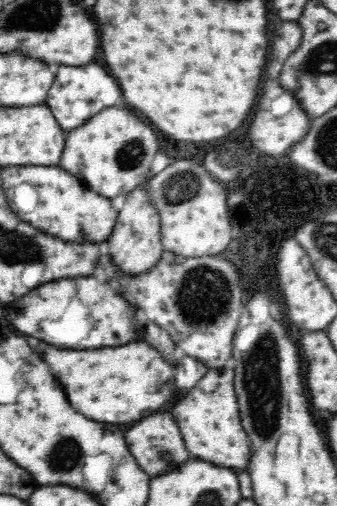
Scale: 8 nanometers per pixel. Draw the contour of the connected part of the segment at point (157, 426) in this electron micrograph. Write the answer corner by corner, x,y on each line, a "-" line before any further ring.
160,410
160,412
152,414
152,416
146,416
146,418
138,420
138,424
128,428
125,436
132,455
136,457
140,468
148,475
162,476
162,474
174,472
174,470
178,470
182,464
186,464
190,460
190,452
188,452
186,444
184,444
178,422
176,422
176,418
174,418
174,414
170,410

